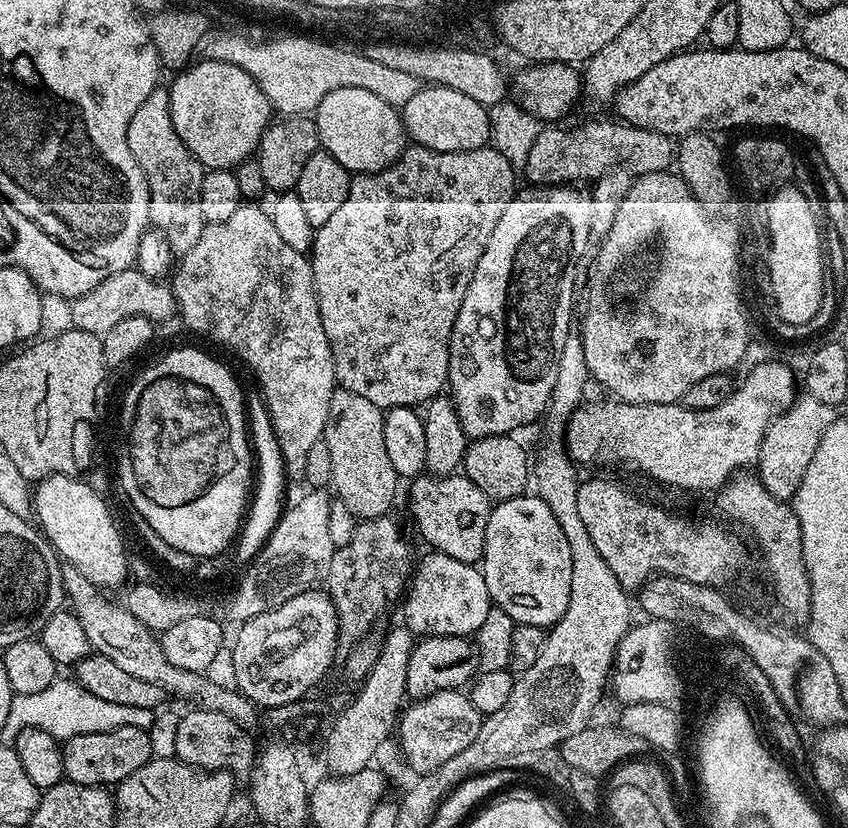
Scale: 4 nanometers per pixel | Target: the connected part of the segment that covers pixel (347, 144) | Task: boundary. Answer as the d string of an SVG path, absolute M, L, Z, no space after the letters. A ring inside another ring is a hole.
M330 90L314 113L316 129L320 135L320 148L338 162L349 174L381 172L400 157L406 147L406 133L401 113L382 102L370 90Z

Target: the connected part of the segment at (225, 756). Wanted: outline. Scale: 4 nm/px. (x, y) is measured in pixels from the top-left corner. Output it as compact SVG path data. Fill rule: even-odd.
M197 706L191 710L193 712L184 712L178 722L175 759L206 772L226 771L237 778L248 774L255 765L258 753L258 744L252 741L253 733L226 714Z

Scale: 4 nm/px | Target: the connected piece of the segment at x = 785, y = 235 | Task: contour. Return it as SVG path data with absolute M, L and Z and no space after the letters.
M780 186L768 200L768 240L772 249L768 252L768 280L772 283L772 296L776 299L775 315L788 323L808 323L823 304L824 248L820 245L820 224L816 221L813 201L808 200L795 186Z

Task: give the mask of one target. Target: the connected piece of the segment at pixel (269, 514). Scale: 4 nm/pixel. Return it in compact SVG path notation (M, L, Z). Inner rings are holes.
M249 391L246 396L246 410L248 413L249 437L256 461L256 475L254 489L249 503L248 511L241 525L238 539L235 545L236 554L242 564L251 561L261 552L262 546L267 542L274 526L280 520L280 516L286 506L284 492L288 475L285 463L282 460L282 450L279 449L278 440L274 435L273 424L270 422L268 409L259 391Z

